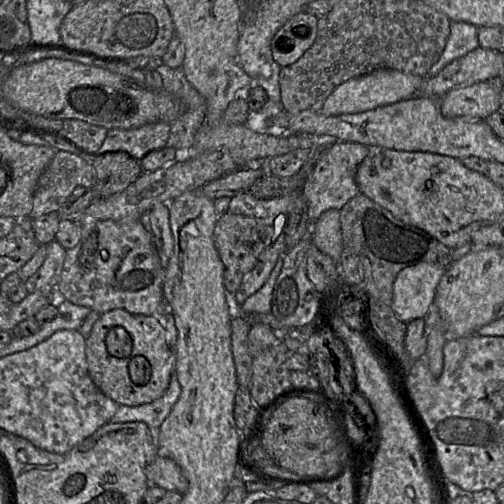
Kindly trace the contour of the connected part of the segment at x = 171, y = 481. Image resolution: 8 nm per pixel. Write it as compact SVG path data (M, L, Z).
M157 455L145 468L145 474L150 486L184 494L188 481L179 466L167 456Z

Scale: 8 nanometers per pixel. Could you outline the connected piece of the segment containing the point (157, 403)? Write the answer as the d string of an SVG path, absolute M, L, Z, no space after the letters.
M173 370L169 386L161 398L139 406L119 405L110 422L143 422L155 433L170 414L180 395L181 386L178 382L176 371Z

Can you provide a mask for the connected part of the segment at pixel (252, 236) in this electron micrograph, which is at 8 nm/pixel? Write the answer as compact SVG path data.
M228 211L220 215L217 221L214 230L214 242L225 266L225 289L230 296L234 296L240 289L244 277L256 266L259 256L263 251L270 248L271 242L268 237L266 237L265 243L262 242L257 219Z

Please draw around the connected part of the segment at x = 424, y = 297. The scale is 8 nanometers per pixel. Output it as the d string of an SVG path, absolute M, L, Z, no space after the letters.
M421 262L402 269L393 284L392 309L403 323L424 318L447 267Z

